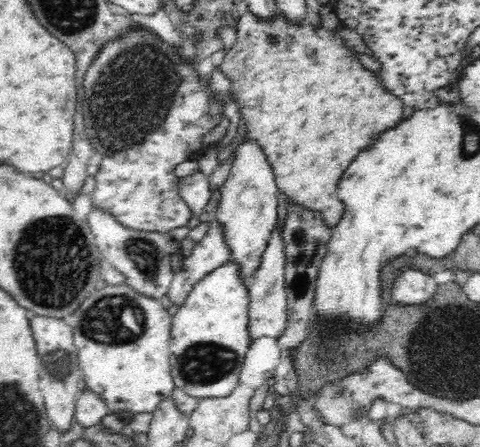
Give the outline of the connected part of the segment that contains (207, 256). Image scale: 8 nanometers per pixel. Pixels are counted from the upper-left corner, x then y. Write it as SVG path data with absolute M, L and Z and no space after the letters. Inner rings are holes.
M215 217L207 223L204 236L195 242L191 254L186 256L182 268L175 274L168 290L170 300L179 307L198 279L230 259L232 247L226 237L226 223Z

